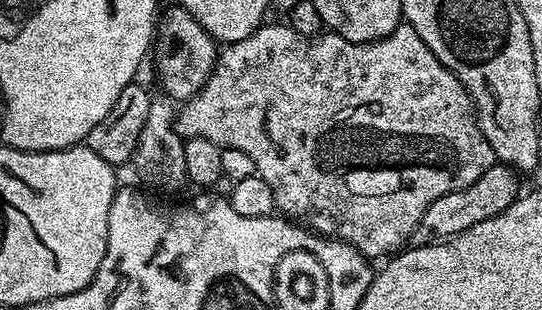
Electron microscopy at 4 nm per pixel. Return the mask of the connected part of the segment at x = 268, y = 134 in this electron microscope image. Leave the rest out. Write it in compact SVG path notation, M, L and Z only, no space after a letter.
M403 22L396 30L392 30L392 34L384 38L367 44L357 44L348 42L348 38L329 30L307 38L289 23L270 23L263 23L262 27L256 29L248 38L225 45L219 51L218 60L212 65L212 71L207 75L202 89L177 109L176 127L183 138L203 136L216 142L221 149L235 148L248 154L255 163L257 175L262 176L268 186L272 186L275 209L283 217L305 226L323 238L337 238L343 244L350 244L367 258L386 258L397 253L399 248L413 237L424 210L428 210L428 206L432 206L436 198L444 198L444 194L452 194L456 190L472 186L472 182L476 182L476 178L480 178L484 170L495 164L492 146L488 146L482 127L478 124L473 98L467 94L466 87L459 82L456 74L447 70L440 58L436 58L436 54L432 54L432 50L424 46L420 34L416 34L410 24Z

